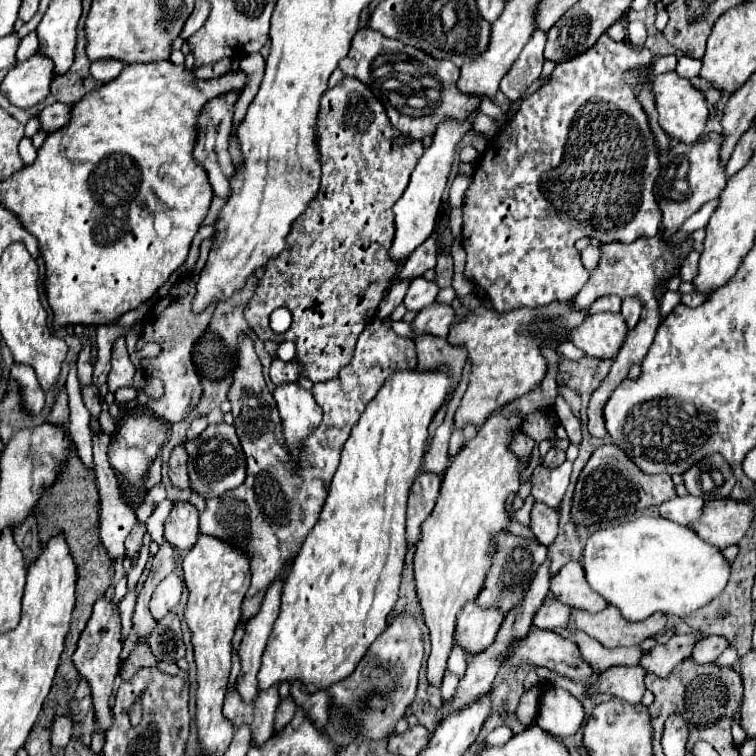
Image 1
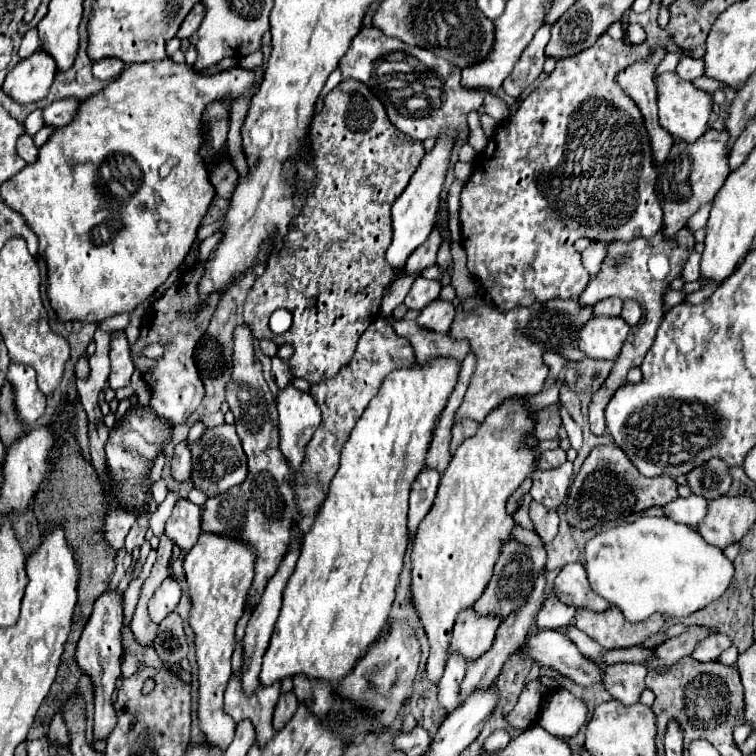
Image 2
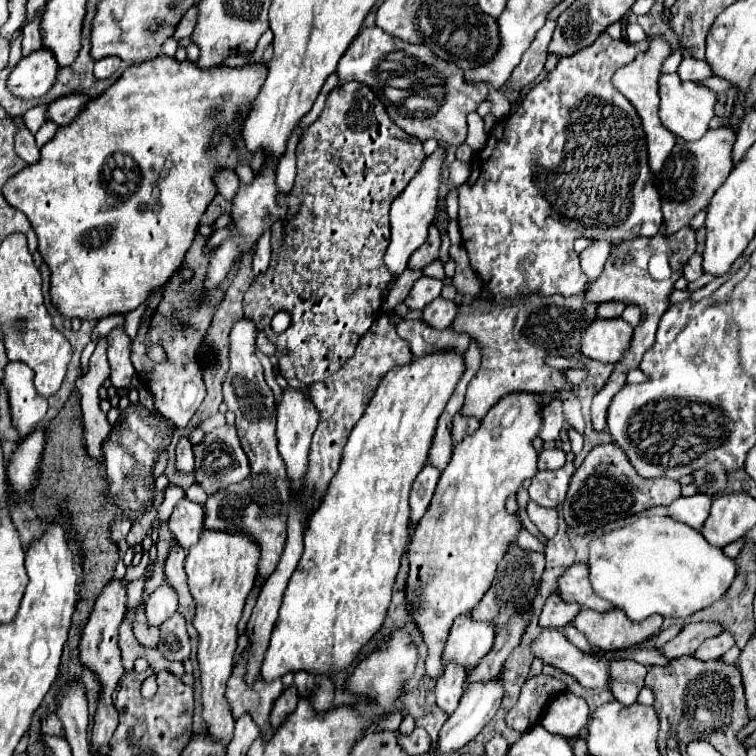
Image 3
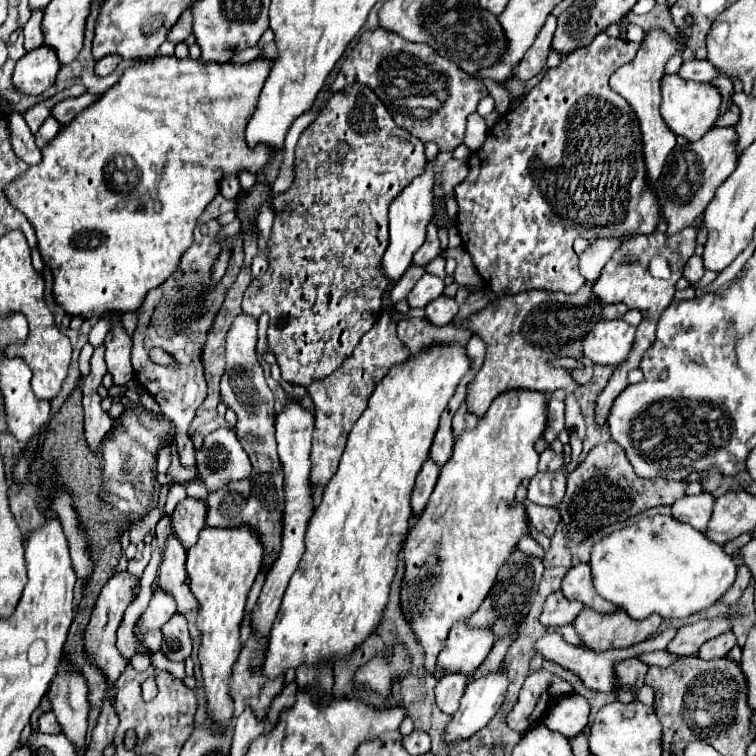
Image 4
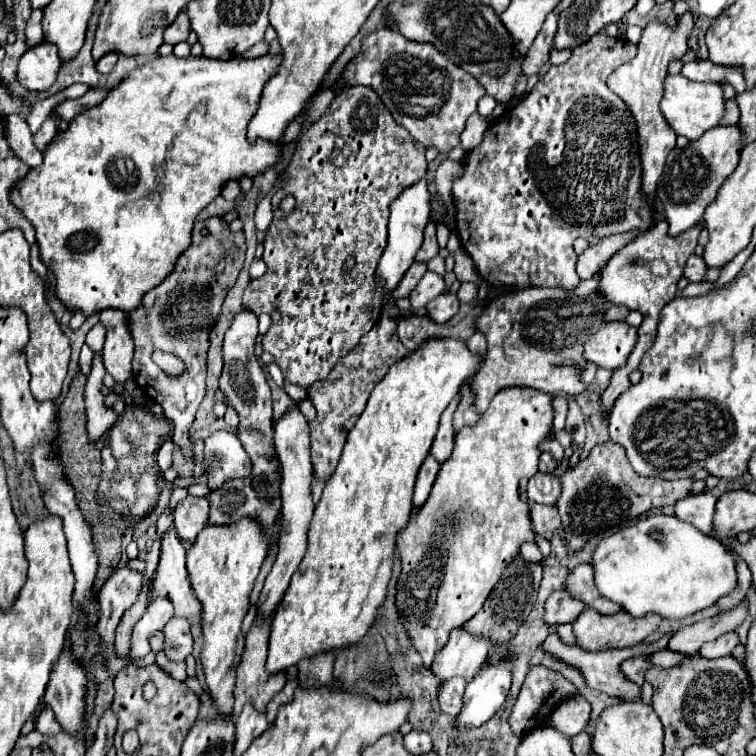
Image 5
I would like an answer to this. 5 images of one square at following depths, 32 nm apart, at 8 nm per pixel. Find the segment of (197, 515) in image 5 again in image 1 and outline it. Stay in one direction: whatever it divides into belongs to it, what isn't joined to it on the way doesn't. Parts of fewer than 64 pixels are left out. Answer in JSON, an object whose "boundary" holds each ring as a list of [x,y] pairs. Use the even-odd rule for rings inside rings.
{"boundary":[[[178,502],[164,522],[164,538],[176,550],[188,552],[198,540],[198,510],[190,502]]]}

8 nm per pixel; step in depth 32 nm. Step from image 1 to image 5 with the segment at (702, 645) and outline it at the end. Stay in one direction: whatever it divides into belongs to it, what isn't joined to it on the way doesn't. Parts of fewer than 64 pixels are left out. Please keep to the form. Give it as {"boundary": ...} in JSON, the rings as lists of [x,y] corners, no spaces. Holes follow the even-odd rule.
{"boundary":[[[728,632],[712,642],[706,642],[702,648],[700,648],[700,656],[702,658],[722,658],[722,656],[728,656],[732,652],[732,648],[738,644],[738,636],[734,632]]]}

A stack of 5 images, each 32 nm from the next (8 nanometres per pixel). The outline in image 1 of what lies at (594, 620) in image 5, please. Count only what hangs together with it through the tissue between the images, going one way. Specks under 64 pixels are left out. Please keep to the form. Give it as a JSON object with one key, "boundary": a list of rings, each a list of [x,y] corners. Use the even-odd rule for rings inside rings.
{"boundary":[[[606,606],[602,612],[590,614],[584,610],[574,612],[574,624],[578,630],[596,638],[606,648],[638,646],[642,640],[656,636],[666,628],[668,618],[660,612],[642,622],[628,622],[620,616],[616,606]]]}

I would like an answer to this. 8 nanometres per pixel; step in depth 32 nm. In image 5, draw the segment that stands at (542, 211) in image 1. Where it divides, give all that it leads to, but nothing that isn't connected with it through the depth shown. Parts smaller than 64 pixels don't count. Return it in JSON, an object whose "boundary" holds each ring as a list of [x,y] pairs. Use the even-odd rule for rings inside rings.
{"boundary":[[[598,32],[590,38],[590,42],[578,46],[572,50],[572,56],[560,64],[550,66],[550,70],[538,80],[538,84],[532,88],[532,92],[518,102],[516,108],[504,112],[500,120],[496,120],[484,134],[484,140],[478,148],[470,150],[464,156],[464,176],[452,184],[452,196],[456,202],[456,232],[462,240],[462,248],[472,256],[474,266],[478,274],[494,288],[500,286],[512,286],[516,290],[530,288],[530,286],[550,286],[550,288],[564,288],[572,290],[576,284],[580,284],[580,276],[576,274],[576,252],[572,248],[572,242],[576,238],[588,238],[588,240],[600,240],[604,236],[632,232],[632,230],[648,230],[654,224],[654,204],[648,196],[642,194],[642,170],[640,170],[640,144],[636,136],[636,120],[624,100],[616,96],[614,92],[608,92],[606,78],[622,64],[630,62],[636,56],[636,44],[622,40],[622,38],[610,38],[604,32]]]}

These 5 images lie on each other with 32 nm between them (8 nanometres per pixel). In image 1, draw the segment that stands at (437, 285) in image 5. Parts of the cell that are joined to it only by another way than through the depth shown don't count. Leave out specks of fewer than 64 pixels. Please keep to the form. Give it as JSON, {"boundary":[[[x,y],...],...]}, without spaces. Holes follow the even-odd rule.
{"boundary":[[[414,278],[404,296],[404,306],[406,306],[406,310],[420,312],[424,306],[430,306],[436,300],[436,296],[438,296],[436,282],[428,282],[424,278]]]}

